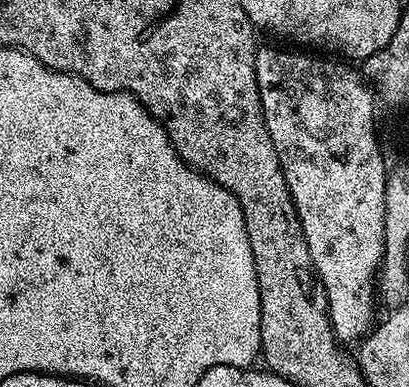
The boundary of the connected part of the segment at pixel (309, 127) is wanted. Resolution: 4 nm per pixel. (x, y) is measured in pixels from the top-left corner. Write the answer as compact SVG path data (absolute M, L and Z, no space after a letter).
M264 46L256 50L258 94L266 130L270 134L270 142L274 142L288 193L292 196L300 229L310 250L312 269L326 290L328 317L336 339L341 342L359 342L368 335L374 324L372 311L376 304L372 301L372 292L374 296L380 266L384 262L384 248L380 238L385 230L385 153L378 136L371 130L371 125L378 119L378 113L372 109L374 92L363 75L357 69L356 72L352 69L355 67L351 63L325 58L320 54L309 54L304 50L292 51L296 52Z

